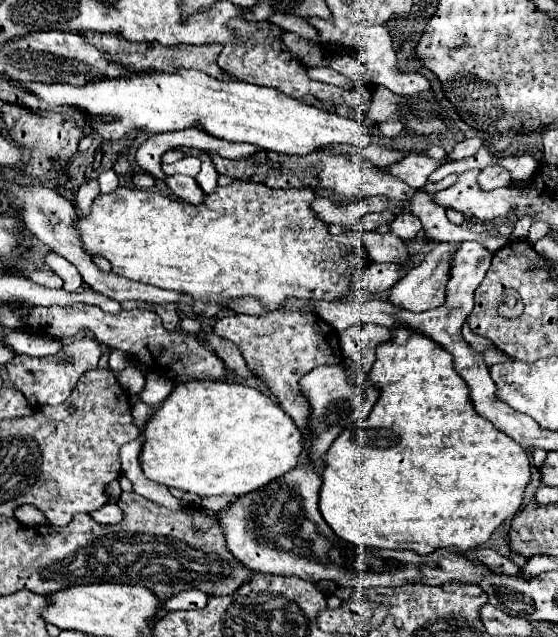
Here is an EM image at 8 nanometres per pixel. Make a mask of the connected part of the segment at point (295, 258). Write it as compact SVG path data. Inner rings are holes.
M231 183L217 187L205 195L203 203L191 205L187 201L173 199L169 209L153 209L153 193L143 189L123 189L129 193L99 195L87 217L81 217L77 227L83 247L89 255L101 255L111 261L113 271L133 281L151 283L161 289L179 291L191 295L197 303L197 313L213 317L231 301L241 297L255 297L265 309L281 309L287 299L307 301L341 301L359 299L359 289L353 285L355 277L369 261L367 247L361 235L353 229L345 229L341 235L329 235L327 225L315 217L311 203L315 193L311 189L299 191L271 191L257 183Z

